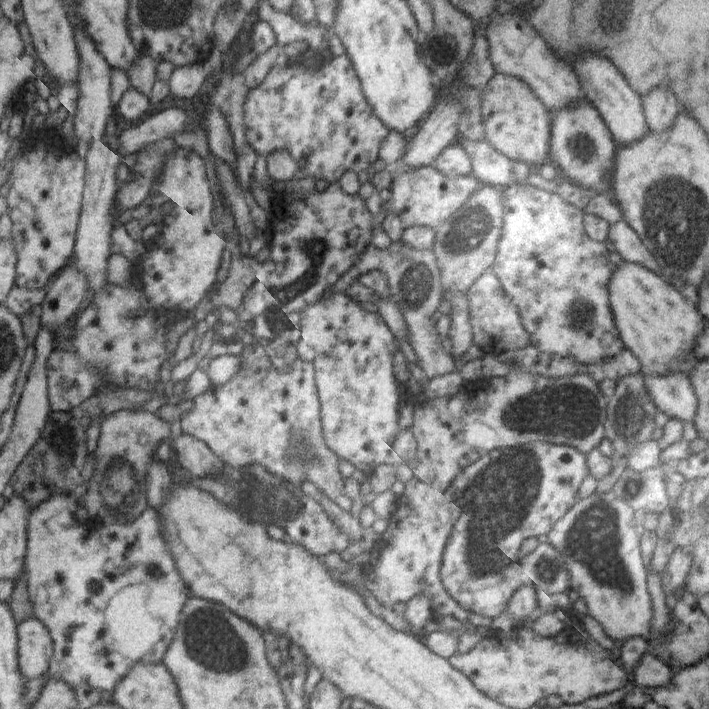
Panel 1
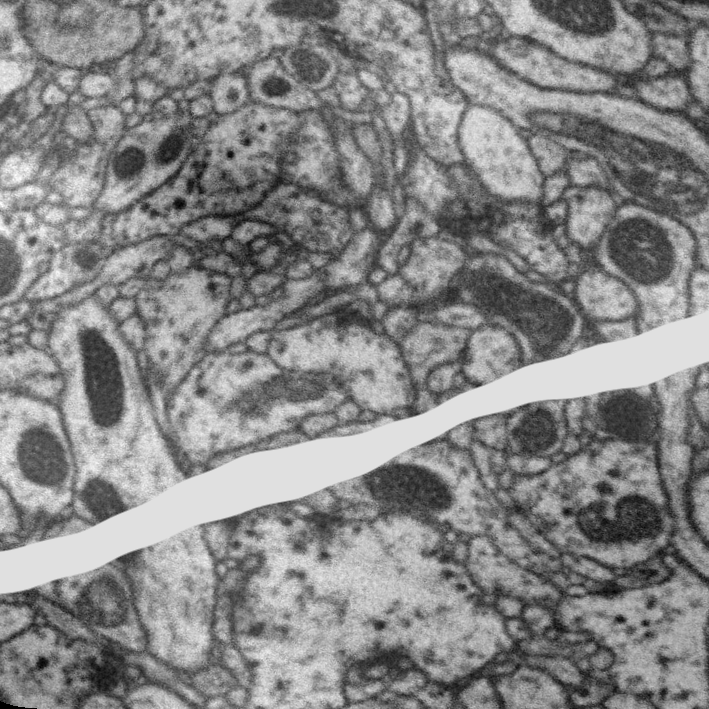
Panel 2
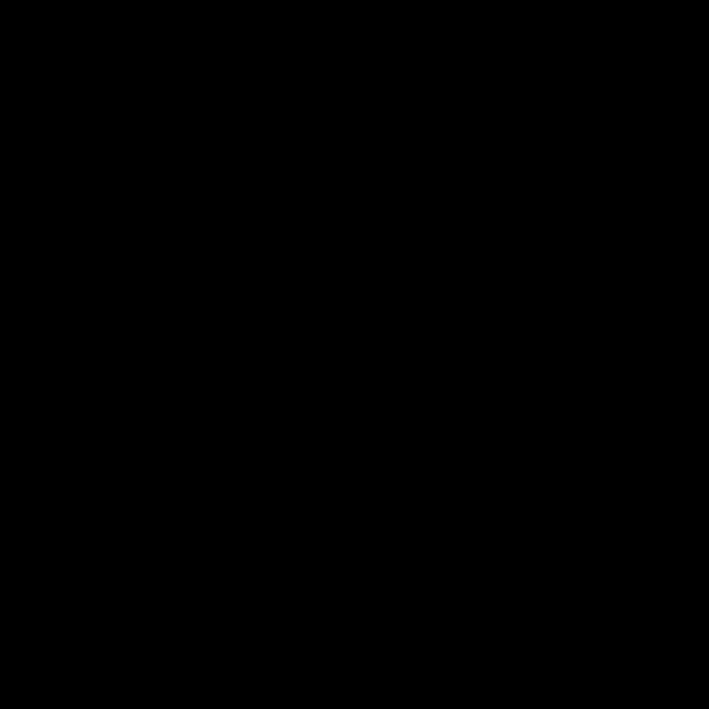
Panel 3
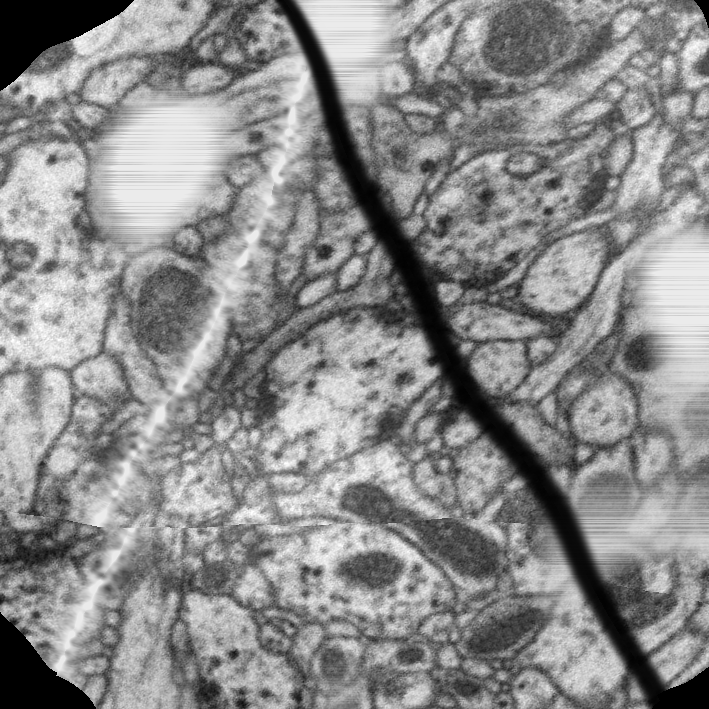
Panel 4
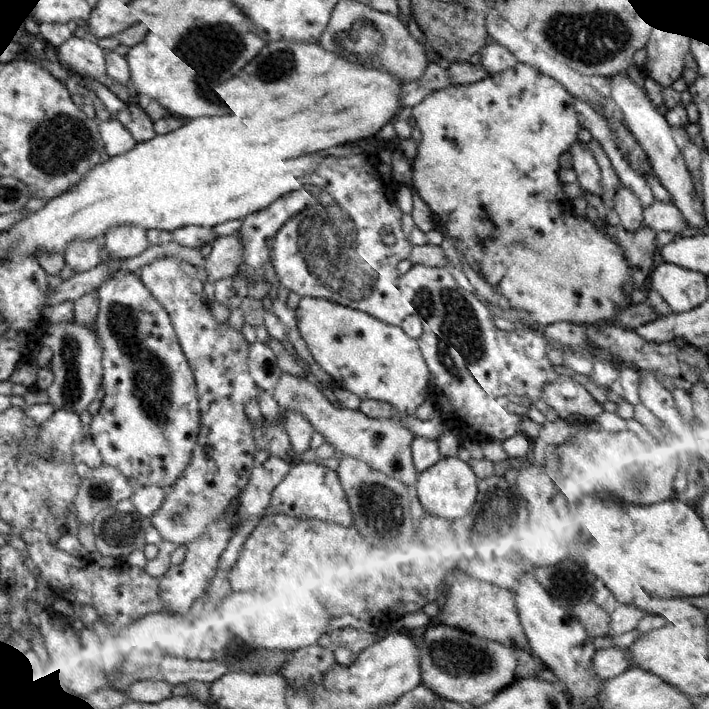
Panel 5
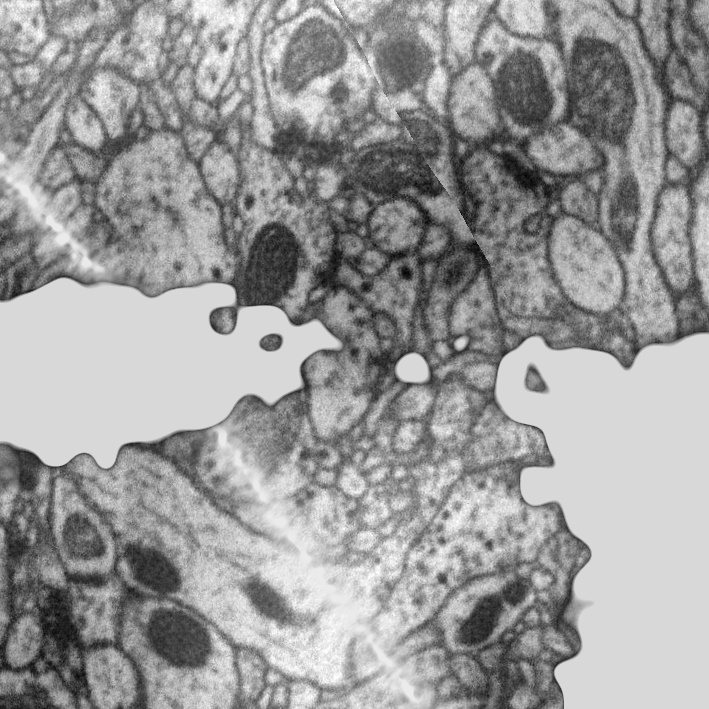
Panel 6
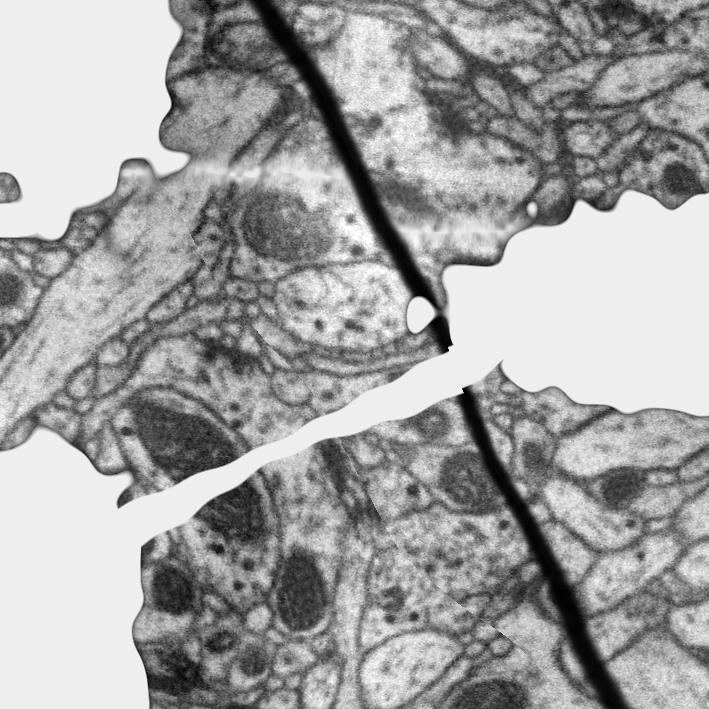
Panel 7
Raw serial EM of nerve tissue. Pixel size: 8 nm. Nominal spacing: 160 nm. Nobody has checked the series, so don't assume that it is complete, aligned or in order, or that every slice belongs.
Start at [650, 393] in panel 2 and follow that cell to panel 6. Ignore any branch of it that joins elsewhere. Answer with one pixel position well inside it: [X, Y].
[438, 84]

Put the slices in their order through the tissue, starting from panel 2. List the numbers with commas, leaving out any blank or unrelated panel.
2, 6, 5, 7, 1, 4

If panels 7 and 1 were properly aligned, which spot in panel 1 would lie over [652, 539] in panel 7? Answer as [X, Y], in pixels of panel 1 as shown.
[477, 17]

